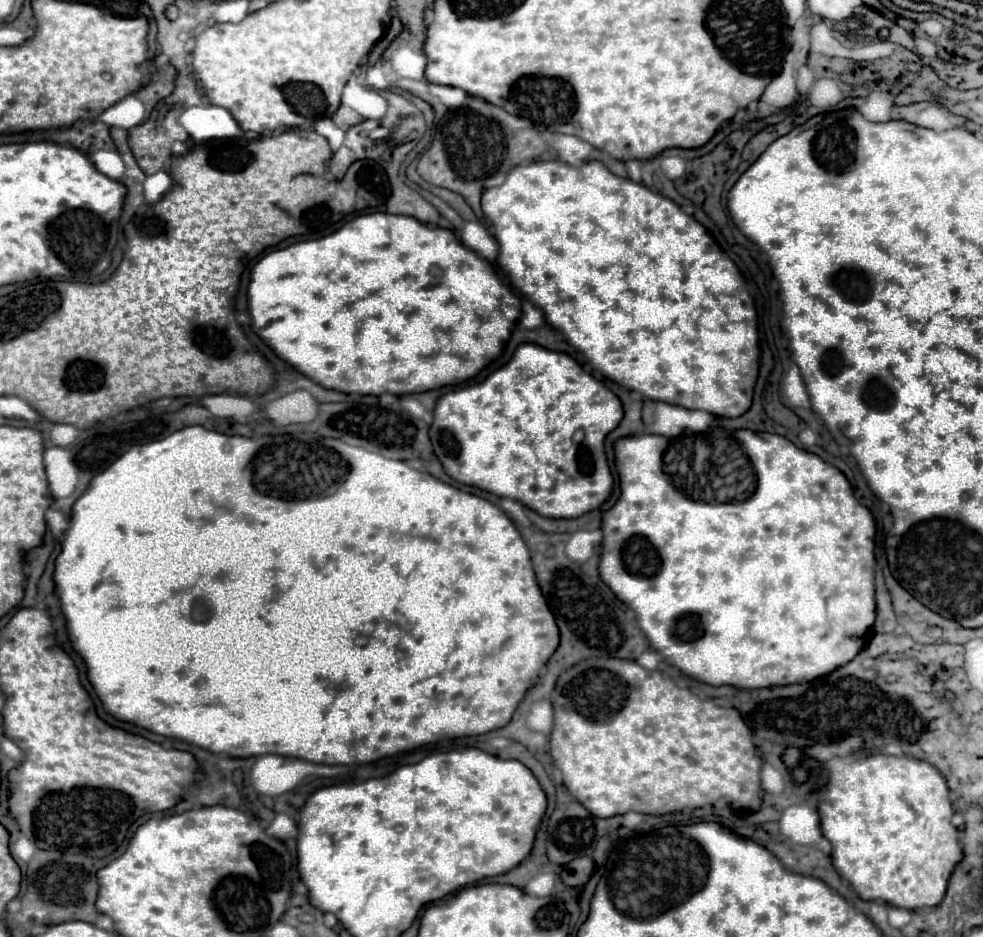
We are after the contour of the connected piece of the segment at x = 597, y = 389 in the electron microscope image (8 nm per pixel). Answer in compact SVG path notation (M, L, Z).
M522 344L512 360L484 382L458 388L438 400L430 440L450 478L518 500L540 516L578 518L600 508L612 494L614 478L606 460L604 440L620 424L622 416L624 410L618 396L584 372L574 358L536 344Z

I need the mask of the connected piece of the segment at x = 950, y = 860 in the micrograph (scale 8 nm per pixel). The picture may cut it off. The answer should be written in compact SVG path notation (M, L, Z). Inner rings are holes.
M848 738L844 744L836 742L804 750L806 756L820 760L830 772L818 810L822 814L822 832L832 842L834 868L852 884L862 900L882 900L906 910L936 908L944 900L948 880L964 856L958 828L950 822L954 810L948 798L948 782L938 768L916 758L868 754L856 760L852 758L852 750L860 748L860 740Z

